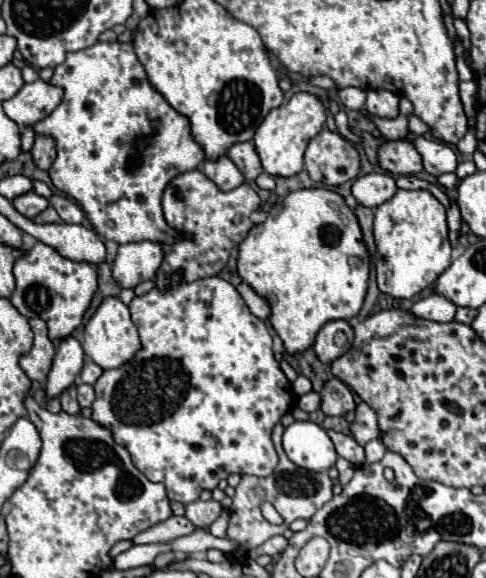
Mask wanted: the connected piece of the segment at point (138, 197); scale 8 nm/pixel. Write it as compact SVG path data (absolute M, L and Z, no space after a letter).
M95 43L93 47L87 47L87 49L81 49L81 51L75 51L75 53L67 53L63 65L57 65L55 67L55 73L53 77L49 79L51 85L55 87L61 87L63 89L63 101L57 105L57 109L53 113L49 113L43 121L37 121L31 125L33 133L39 137L39 135L47 135L47 137L53 137L55 139L55 147L57 147L57 159L55 163L51 165L49 169L49 177L53 181L53 185L63 191L65 195L73 197L77 201L77 205L81 205L85 217L89 219L89 223L95 227L95 231L105 237L105 239L111 239L111 241L127 241L127 243L133 243L133 241L159 241L159 243L171 243L175 241L177 233L165 223L163 219L163 211L161 211L161 195L163 195L163 189L165 185L177 177L179 173L185 173L185 171L191 171L191 169L197 169L203 161L205 161L205 151L203 147L195 141L193 133L191 133L191 125L187 121L187 117L183 117L179 111L175 111L167 99L149 83L147 75L145 75L145 69L143 65L139 63L137 55L135 55L135 49L131 43Z

